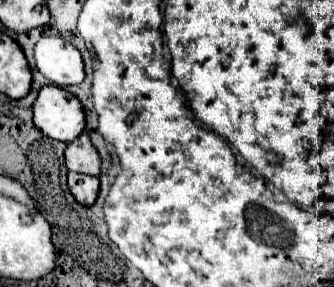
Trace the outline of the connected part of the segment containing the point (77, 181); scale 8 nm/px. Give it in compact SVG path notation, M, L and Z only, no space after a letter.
M68 172L68 188L72 196L82 204L82 206L92 206L96 196L98 196L98 178L88 176L88 174L78 174L78 172Z

